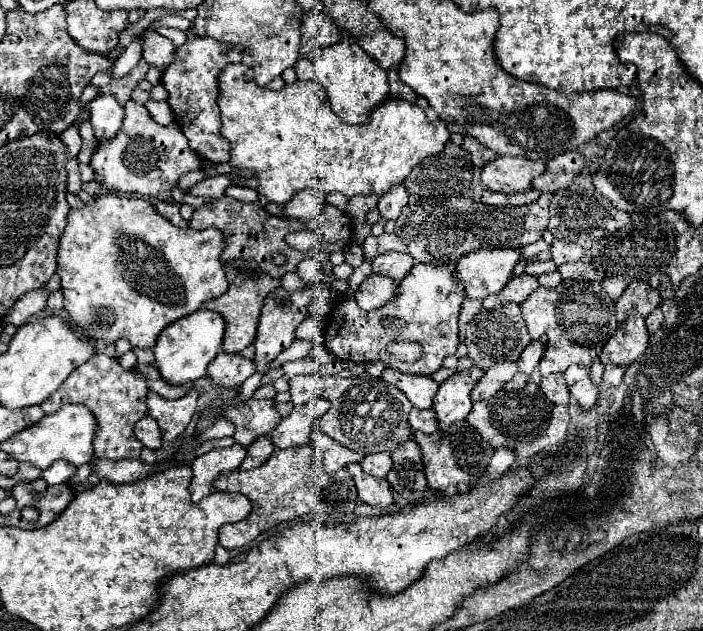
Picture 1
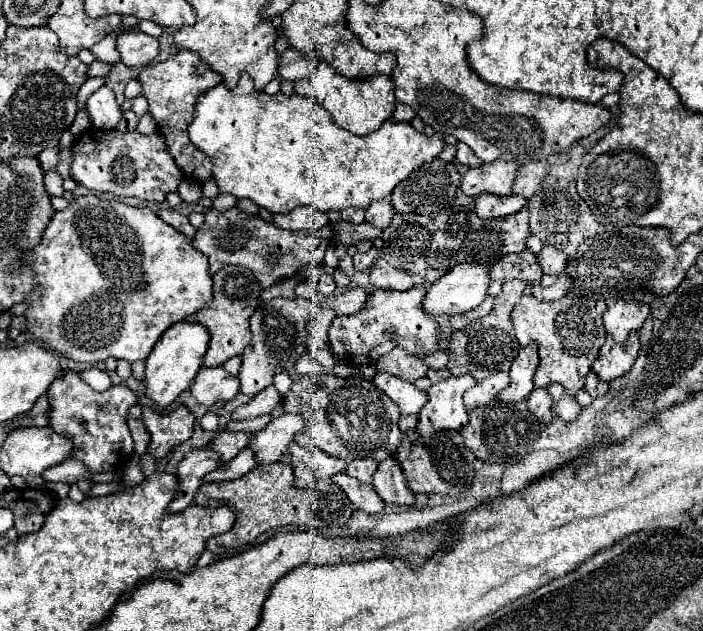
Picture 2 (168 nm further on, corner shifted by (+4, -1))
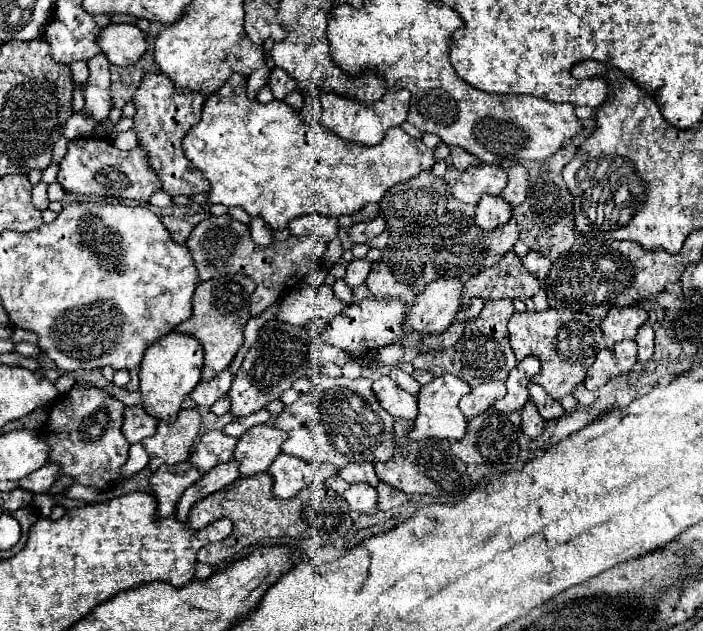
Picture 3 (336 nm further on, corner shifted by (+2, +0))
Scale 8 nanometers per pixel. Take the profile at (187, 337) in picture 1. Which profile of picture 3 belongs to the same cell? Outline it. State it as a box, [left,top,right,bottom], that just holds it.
[138,331,204,423]

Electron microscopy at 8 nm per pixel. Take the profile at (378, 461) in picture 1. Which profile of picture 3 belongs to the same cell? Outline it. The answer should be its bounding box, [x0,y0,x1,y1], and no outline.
[338,463,380,487]

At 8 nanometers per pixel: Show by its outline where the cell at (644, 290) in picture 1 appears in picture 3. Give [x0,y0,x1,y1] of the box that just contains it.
[600,307,648,349]

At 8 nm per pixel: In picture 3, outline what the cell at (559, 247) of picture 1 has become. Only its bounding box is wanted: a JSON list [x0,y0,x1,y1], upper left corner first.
[522,251,552,281]

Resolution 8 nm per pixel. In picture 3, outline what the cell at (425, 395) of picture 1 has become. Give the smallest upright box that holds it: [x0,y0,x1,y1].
[372,377,418,419]

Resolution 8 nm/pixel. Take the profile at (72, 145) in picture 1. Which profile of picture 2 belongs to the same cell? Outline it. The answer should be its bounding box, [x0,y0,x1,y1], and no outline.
[38,148,60,172]

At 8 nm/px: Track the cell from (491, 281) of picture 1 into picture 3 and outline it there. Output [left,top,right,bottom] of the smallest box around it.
[406,277,464,333]

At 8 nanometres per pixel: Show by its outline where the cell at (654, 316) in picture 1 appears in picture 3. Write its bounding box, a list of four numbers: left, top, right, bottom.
[636,323,654,361]

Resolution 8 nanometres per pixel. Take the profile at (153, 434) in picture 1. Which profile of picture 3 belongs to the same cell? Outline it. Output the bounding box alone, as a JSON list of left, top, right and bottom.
[122,405,158,443]

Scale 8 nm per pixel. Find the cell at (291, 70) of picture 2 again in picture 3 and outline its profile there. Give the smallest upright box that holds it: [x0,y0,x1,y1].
[268,67,290,101]

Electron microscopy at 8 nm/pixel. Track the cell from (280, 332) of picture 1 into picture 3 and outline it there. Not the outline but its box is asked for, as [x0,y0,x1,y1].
[228,319,348,417]

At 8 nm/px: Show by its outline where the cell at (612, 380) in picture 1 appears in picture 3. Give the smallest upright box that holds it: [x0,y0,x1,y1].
[572,383,598,405]

